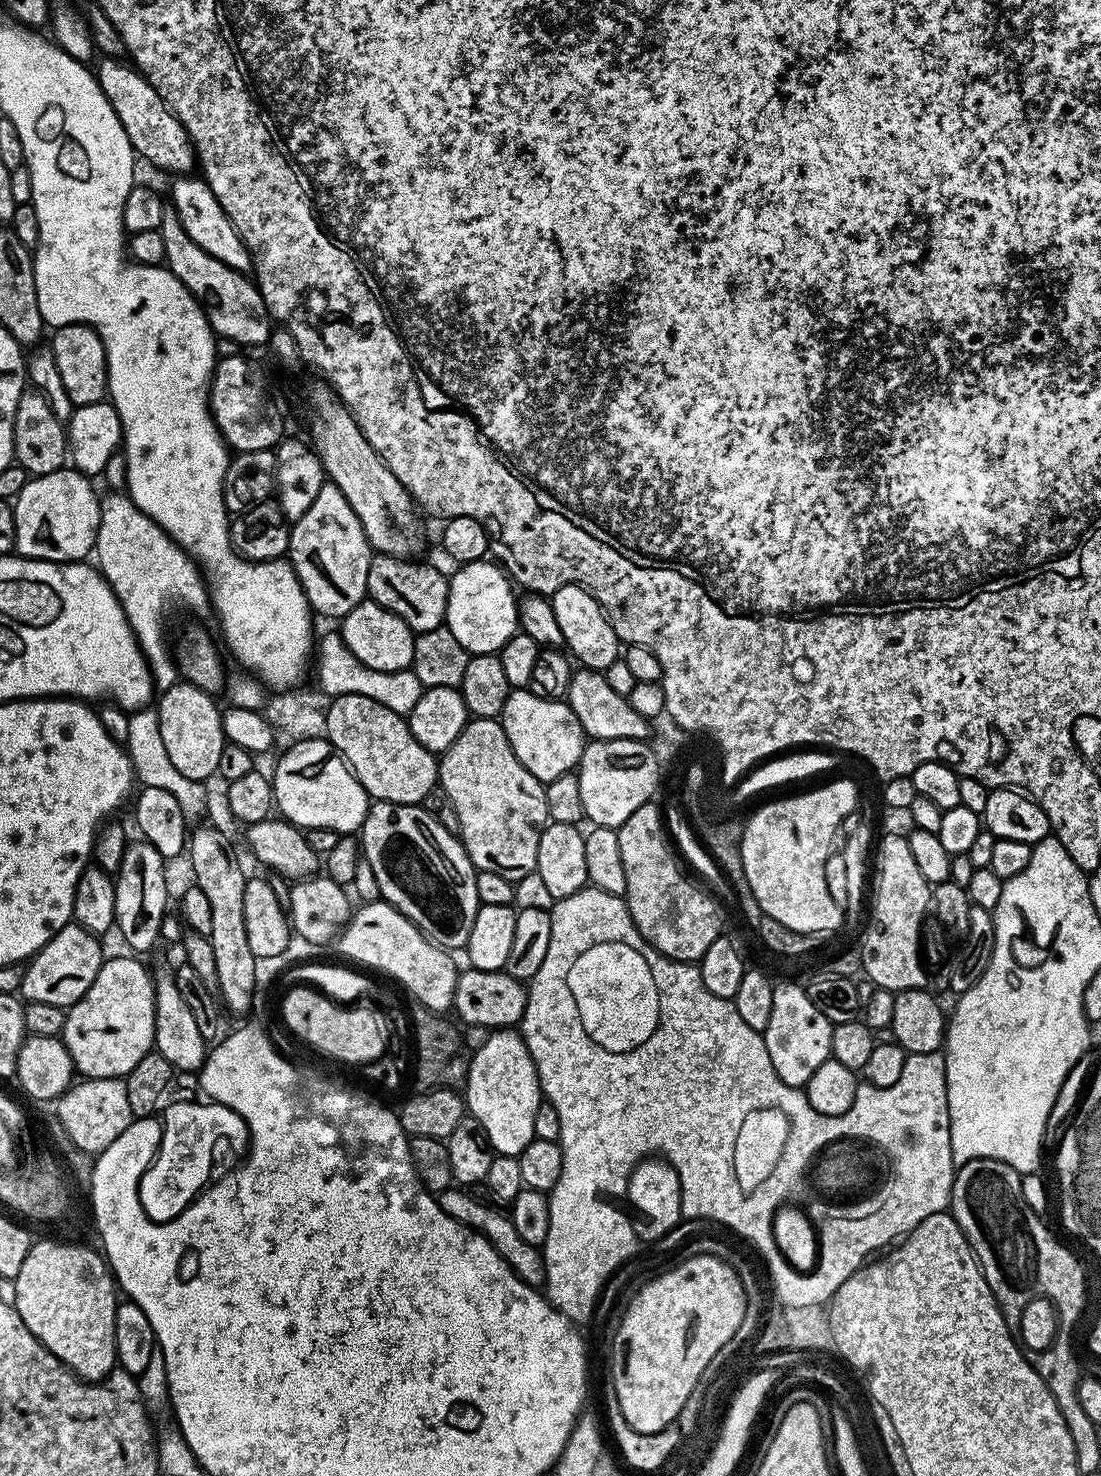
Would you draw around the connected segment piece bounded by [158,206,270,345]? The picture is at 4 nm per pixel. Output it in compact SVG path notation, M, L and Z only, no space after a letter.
M165 207L159 229L164 247L164 264L169 272L180 279L182 286L190 290L190 294L200 304L206 314L208 324L217 337L225 336L236 344L264 344L270 340L270 317L268 307L260 297L260 290L245 273L234 270L218 258L206 254L186 230L182 230L182 222L176 217L172 207Z

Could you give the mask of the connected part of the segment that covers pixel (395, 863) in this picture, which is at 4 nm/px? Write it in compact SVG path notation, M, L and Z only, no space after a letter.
M385 800L375 801L369 807L364 826L358 833L359 843L362 845L362 856L370 862L370 870L374 870L374 878L378 878L378 886L380 887L380 895L387 900L389 904L398 909L407 920L411 920L433 944L439 944L445 950L453 950L452 948L463 949L470 938L470 930L474 926L474 918L480 909L480 899L478 898L478 886L476 885L477 868L472 864L472 860L466 854L464 845L450 830L446 830L446 826L439 824L431 812L427 808L419 804L391 804Z

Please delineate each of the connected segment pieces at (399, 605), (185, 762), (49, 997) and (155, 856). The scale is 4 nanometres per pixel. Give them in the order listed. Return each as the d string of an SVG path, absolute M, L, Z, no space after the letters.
M373 555L368 571L368 596L378 606L398 614L406 626L412 628L413 633L419 634L429 632L441 627L445 623L448 615L448 581L447 575L443 576L436 568L431 568L428 564L419 564L421 561L416 558L403 560L397 556Z
M177 682L175 684L171 684L170 687L163 689L159 695L160 704L157 703L155 705L155 709L156 713L158 714L158 726L162 730L162 743L164 743L166 746L166 758L170 758L170 766L177 768L177 770L180 771L185 778L202 782L206 778L210 777L210 774L214 774L218 770L218 761L226 743L224 739L224 717L222 715L221 705L218 706L215 704L217 701L214 699L212 694L207 693L206 690L202 690L198 686L187 682Z
M70 922L31 957L30 963L24 968L19 995L28 1002L50 1002L50 1006L67 1009L77 1004L86 990L90 990L104 961L99 939L79 924Z
M132 842L129 843L124 855L124 866L115 877L116 925L123 931L123 937L130 942L136 954L150 951L161 939L163 916L170 908L168 906L168 876L164 873L164 867L166 867L166 861L163 856L158 854L158 850L154 850L154 846L143 842Z

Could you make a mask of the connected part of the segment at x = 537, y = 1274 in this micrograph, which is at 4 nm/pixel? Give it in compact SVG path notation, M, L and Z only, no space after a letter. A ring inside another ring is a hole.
M453 1186L439 1193L440 1209L450 1218L454 1218L459 1224L464 1224L474 1232L481 1232L486 1239L498 1250L498 1254L512 1267L514 1274L522 1282L526 1282L530 1287L540 1290L546 1282L546 1262L544 1261L543 1251L537 1245L526 1242L526 1238L518 1235L518 1230L514 1227L511 1215L491 1203L483 1204L480 1200L475 1200L471 1196L471 1191L465 1190L460 1186ZM496 1207L496 1208L491 1208ZM504 1211L504 1212L499 1212Z

